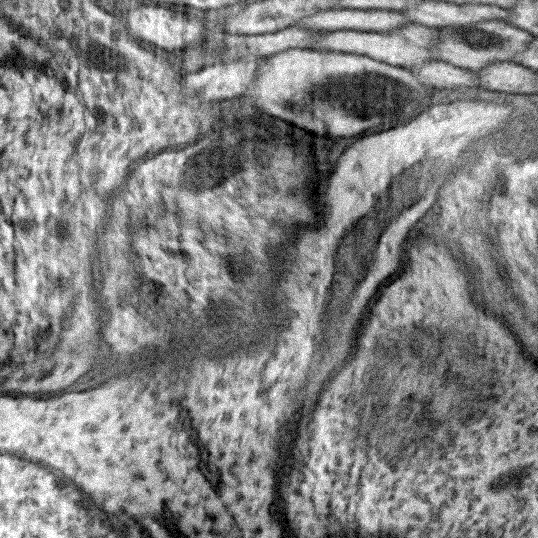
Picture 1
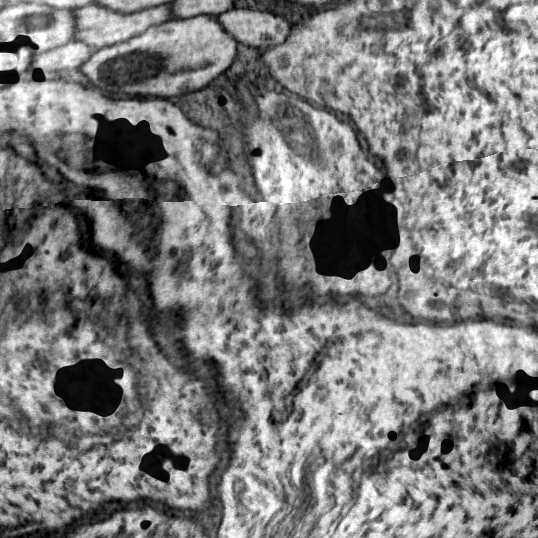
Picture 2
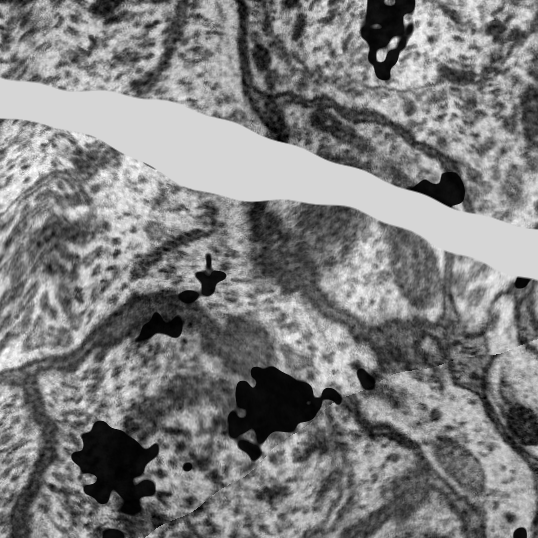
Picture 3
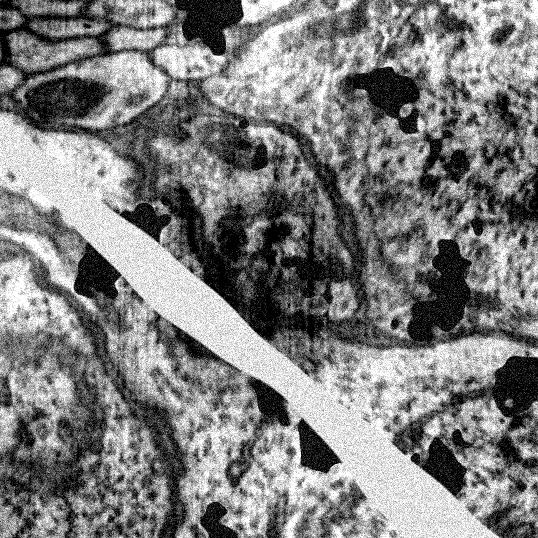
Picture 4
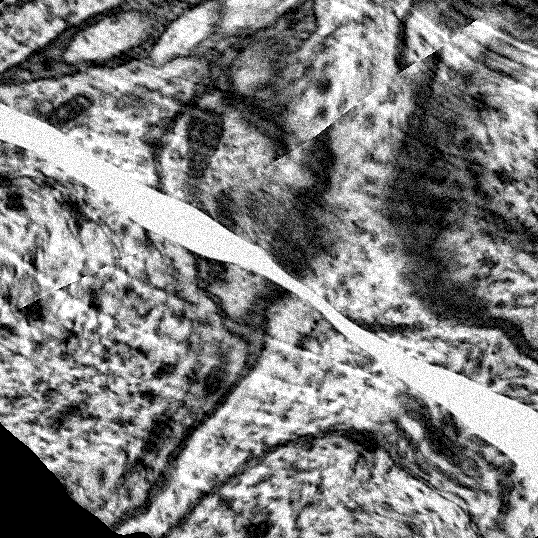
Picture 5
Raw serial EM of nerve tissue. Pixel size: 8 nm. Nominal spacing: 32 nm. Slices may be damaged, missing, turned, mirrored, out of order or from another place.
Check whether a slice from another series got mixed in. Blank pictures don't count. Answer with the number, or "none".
none

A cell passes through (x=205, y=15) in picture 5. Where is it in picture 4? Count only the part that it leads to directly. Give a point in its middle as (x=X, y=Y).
(x=192, y=63)

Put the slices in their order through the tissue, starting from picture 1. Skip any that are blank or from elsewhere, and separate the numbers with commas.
1, 4, 2, 3, 5

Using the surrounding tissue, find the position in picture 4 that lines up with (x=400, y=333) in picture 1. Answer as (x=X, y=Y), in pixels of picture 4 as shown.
(x=51, y=343)

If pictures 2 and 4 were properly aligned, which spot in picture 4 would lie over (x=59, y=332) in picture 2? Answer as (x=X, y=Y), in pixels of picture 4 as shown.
(x=25, y=359)

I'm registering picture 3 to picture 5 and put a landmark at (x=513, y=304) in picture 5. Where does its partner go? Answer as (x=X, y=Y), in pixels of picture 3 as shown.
(x=91, y=370)

